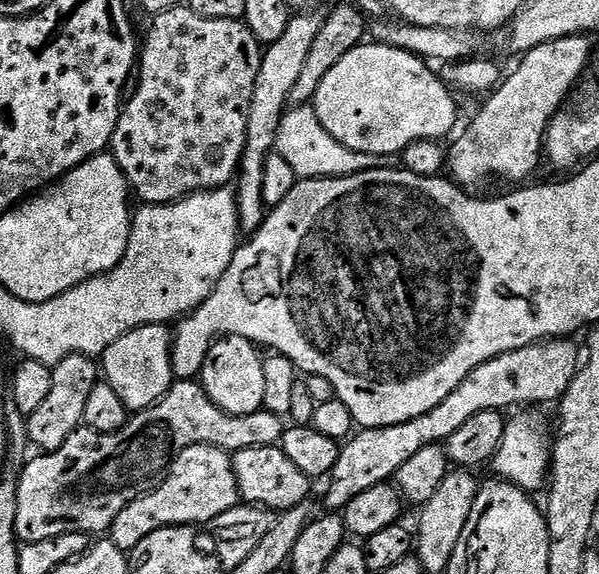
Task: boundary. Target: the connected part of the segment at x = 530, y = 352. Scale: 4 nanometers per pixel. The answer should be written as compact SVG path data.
M550 339L499 355L475 367L475 371L471 371L471 375L467 375L467 379L463 379L463 383L459 383L459 387L455 387L455 391L451 391L451 395L439 403L439 407L431 407L427 415L407 423L395 423L395 427L354 432L342 444L339 463L335 463L328 478L325 505L329 509L326 510L344 510L351 499L363 495L363 491L371 491L371 487L392 482L407 459L415 459L423 447L448 442L449 437L455 435L455 431L459 431L467 419L479 415L479 411L513 411L518 407L537 407L543 401L560 402L583 361L582 350L580 353L573 341L576 340Z

